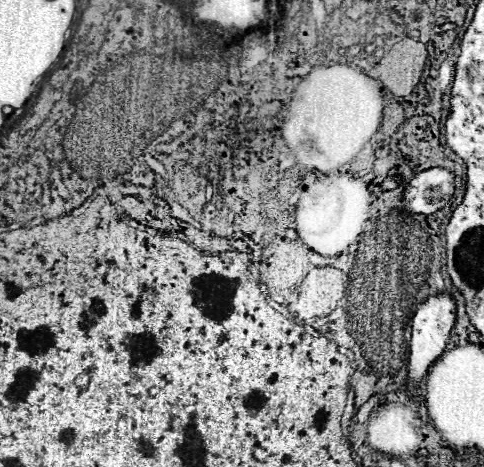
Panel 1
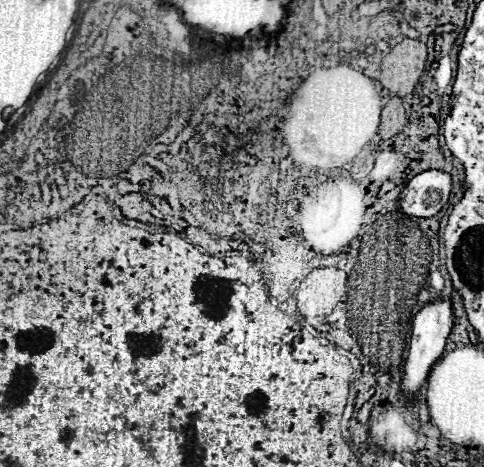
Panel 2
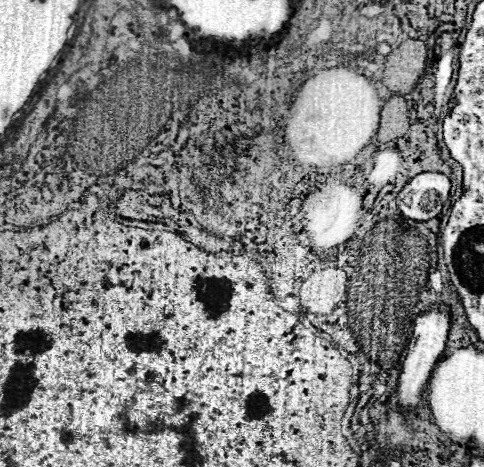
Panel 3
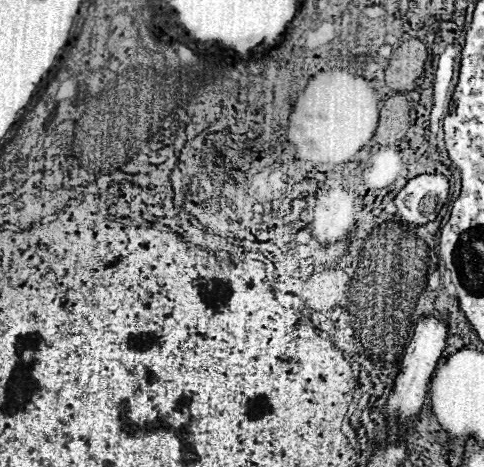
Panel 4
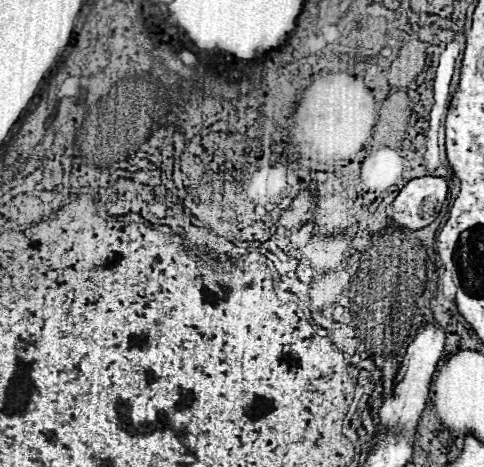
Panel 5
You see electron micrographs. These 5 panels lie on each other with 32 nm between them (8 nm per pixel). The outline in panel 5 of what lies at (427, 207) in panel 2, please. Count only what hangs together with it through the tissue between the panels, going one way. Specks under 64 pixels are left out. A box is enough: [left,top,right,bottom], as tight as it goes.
[392,176,448,230]

